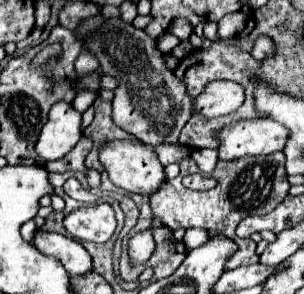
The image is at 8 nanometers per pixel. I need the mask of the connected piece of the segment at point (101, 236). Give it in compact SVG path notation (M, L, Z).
M110 203L80 207L64 217L64 227L74 239L106 243L116 229L116 215Z

